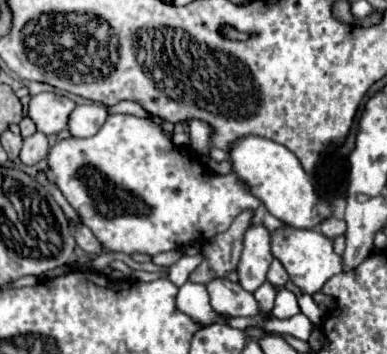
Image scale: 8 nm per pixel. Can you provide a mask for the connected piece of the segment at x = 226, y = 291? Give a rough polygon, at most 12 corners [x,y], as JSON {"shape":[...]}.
{"shape":[[229,278],[207,284],[215,312],[257,316],[259,302]]}

